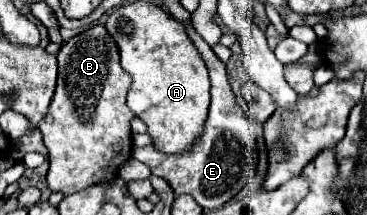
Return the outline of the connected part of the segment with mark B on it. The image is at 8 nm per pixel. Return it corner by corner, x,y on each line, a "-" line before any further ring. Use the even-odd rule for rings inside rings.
96,25
58,51
58,85
46,117
40,121
44,145
48,147
48,187
64,195
84,187
112,181
118,167
132,153
130,121
134,113
126,105
132,77
120,65
120,51
104,25

